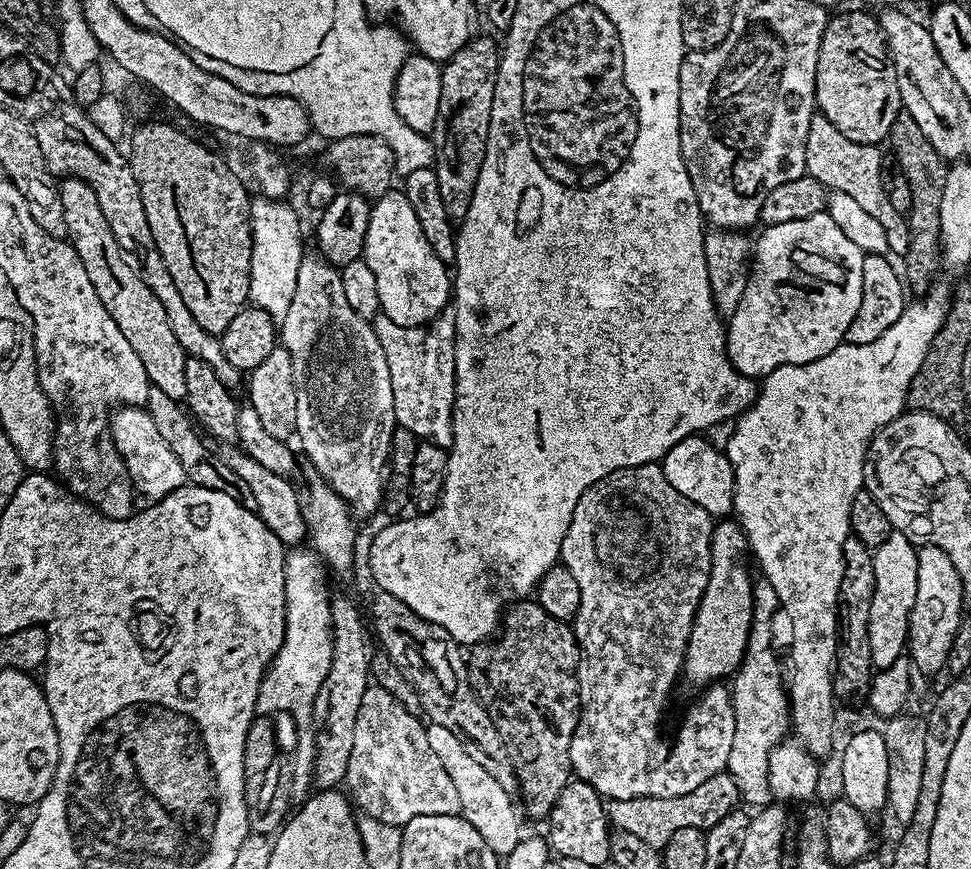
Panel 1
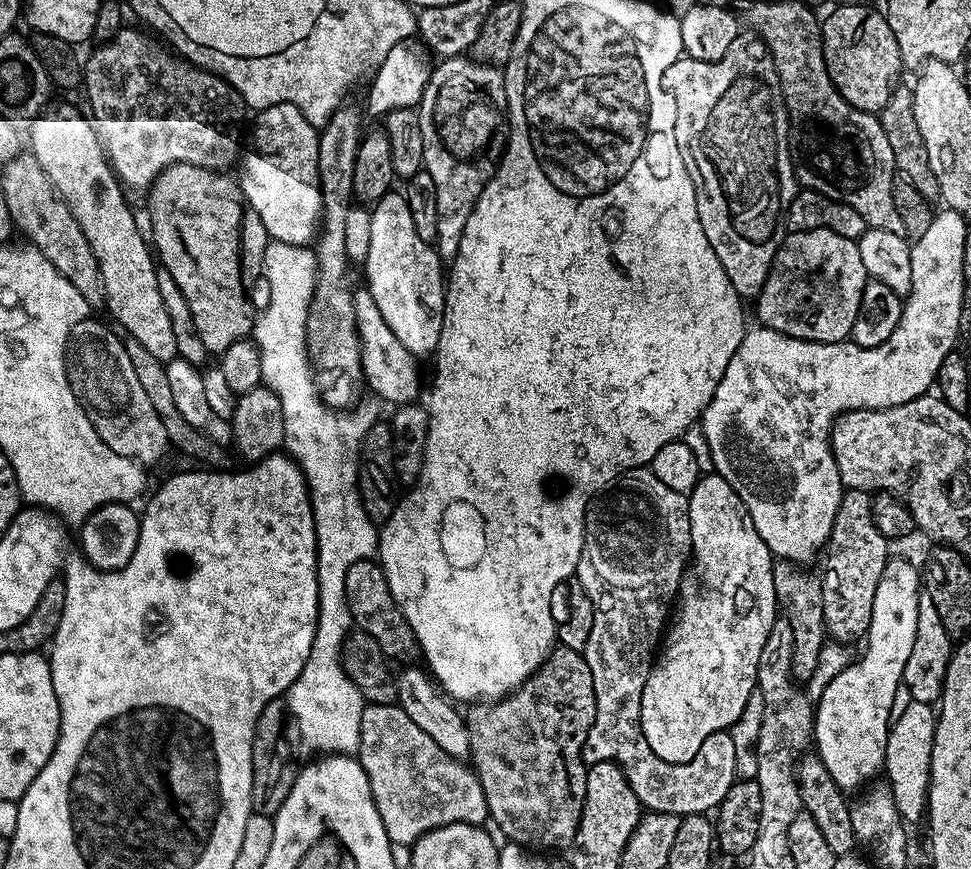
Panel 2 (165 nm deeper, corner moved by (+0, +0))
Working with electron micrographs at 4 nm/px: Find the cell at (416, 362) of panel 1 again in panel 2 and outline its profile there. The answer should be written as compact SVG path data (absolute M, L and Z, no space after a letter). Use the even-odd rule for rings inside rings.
M357 287L352 293L352 305L356 315L356 335L360 348L359 371L362 373L363 383L376 396L389 400L392 406L411 404L420 392L420 372L416 369L417 357L411 356L394 338L394 334L386 326L378 306L374 306L374 298L368 293L367 287Z

